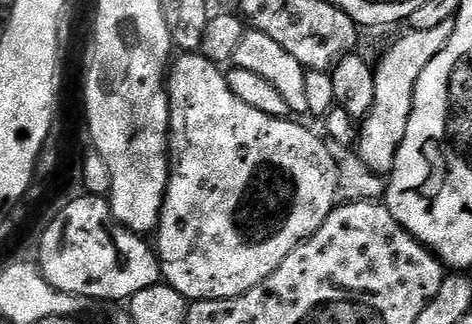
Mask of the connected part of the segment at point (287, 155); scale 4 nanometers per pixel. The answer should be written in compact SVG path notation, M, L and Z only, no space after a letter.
M182 52L173 59L168 70L168 93L170 183L156 231L162 276L166 285L176 288L191 303L235 298L272 276L288 255L328 220L338 202L336 164L328 156L327 143L308 127L244 104L228 88L219 63L210 62L201 52Z

